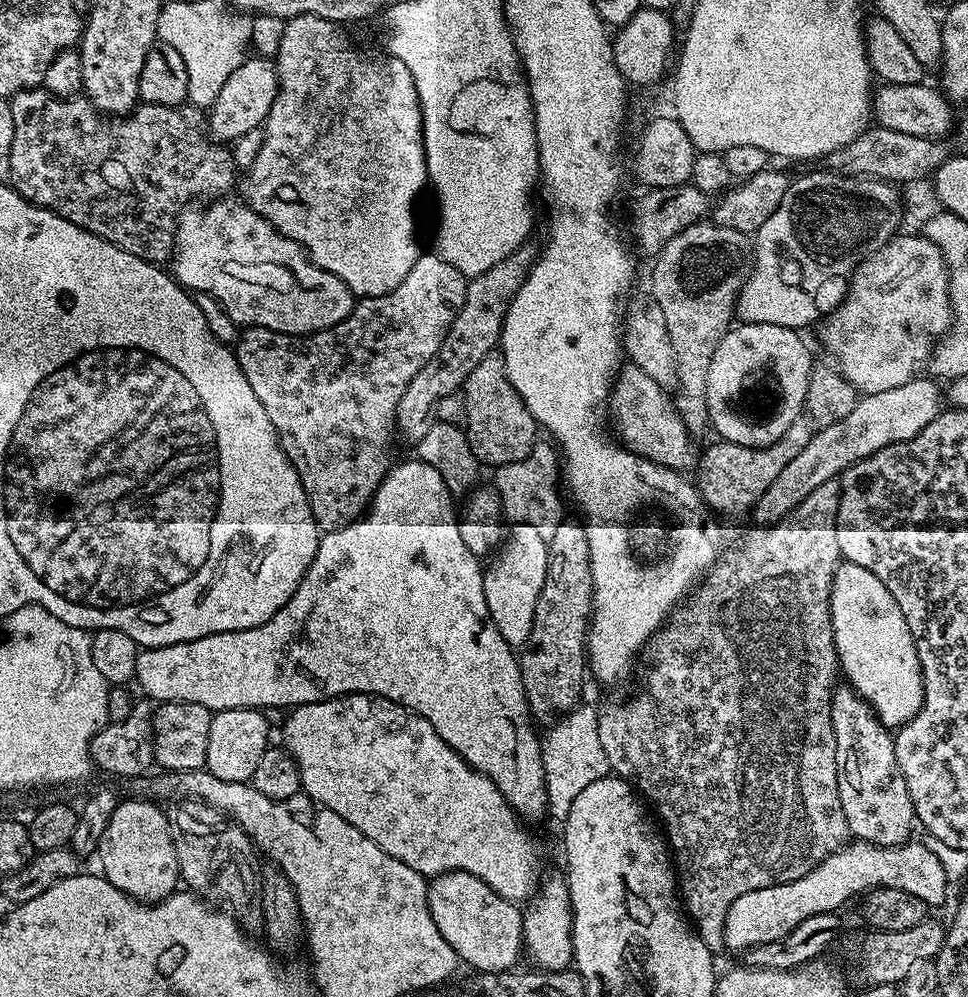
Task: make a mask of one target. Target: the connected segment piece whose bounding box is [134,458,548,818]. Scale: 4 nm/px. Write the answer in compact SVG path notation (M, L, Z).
M411 458L412 460L404 460L393 463L388 473L384 476L383 482L378 486L378 490L373 494L372 499L363 515L359 520L354 520L344 528L336 528L332 532L324 532L320 537L320 545L314 554L314 562L310 562L308 573L302 578L302 582L297 584L294 594L286 602L286 606L282 606L282 610L278 610L278 614L274 614L274 618L270 618L264 624L255 624L250 630L245 632L212 632L209 636L202 638L194 638L190 642L178 642L170 646L162 646L161 648L143 649L136 657L136 675L135 683L140 683L140 688L145 692L147 699L152 702L163 702L169 704L175 700L181 700L187 704L197 704L198 706L206 706L213 714L222 710L234 710L235 708L259 708L261 710L269 710L268 708L284 708L283 710L291 710L299 706L299 704L313 704L319 700L331 700L337 696L351 696L353 694L367 694L373 698L383 698L385 701L391 702L401 708L407 708L410 712L417 712L422 718L426 718L426 722L430 722L430 726L434 726L436 733L440 735L448 743L448 745L457 752L458 755L467 762L475 772L482 773L483 776L490 777L498 786L498 790L506 798L506 802L521 817L527 816L544 816L548 807L548 799L546 798L546 778L544 777L544 767L542 766L542 740L536 731L537 725L532 719L532 713L528 710L528 699L524 693L522 686L522 674L520 673L520 661L517 653L514 651L513 645L506 642L506 638L502 638L502 634L498 634L498 626L494 626L494 618L490 618L490 610L486 606L486 594L484 593L484 568L481 561L474 555L470 554L470 550L466 550L466 542L462 542L462 534L460 533L460 521L458 519L457 505L452 505L454 500L453 492L448 489L446 482L442 478L442 474L438 474L438 470L434 470L434 466L430 466L426 462L422 462L419 458Z

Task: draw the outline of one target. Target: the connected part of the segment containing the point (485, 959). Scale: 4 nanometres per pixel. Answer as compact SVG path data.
M466 871L446 872L433 877L428 885L428 905L434 924L441 931L442 936L449 942L456 952L459 961L464 961L481 972L504 972L513 969L523 955L524 918L521 907L511 900L502 898L490 886L475 878Z

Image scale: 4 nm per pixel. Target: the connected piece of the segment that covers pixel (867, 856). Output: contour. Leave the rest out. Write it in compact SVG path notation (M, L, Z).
M853 839L851 843L845 843L837 848L834 854L830 854L818 866L814 866L814 870L810 870L805 876L794 882L775 884L762 890L750 890L750 894L742 894L742 898L738 898L738 902L734 902L734 906L730 906L730 910L726 914L725 949L747 950L754 944L769 944L775 940L781 940L790 934L790 930L794 930L802 922L806 922L806 918L823 912L836 912L851 896L858 895L857 897L859 897L861 894L881 886L906 890L906 894L914 894L914 898L918 898L926 906L940 904L947 898L950 881L946 870L943 869L938 856L921 842L915 842L915 844L905 842L899 846L881 846L866 840Z

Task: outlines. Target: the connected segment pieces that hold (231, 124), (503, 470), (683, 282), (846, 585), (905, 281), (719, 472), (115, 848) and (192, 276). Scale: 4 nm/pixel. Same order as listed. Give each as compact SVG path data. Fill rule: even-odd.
M257 54L249 55L226 78L222 90L218 90L218 98L214 98L212 107L206 112L206 128L211 139L216 142L231 142L246 130L254 130L263 125L264 119L270 114L270 106L274 106L274 98L280 93L280 83L276 73L275 63L271 59Z
M537 441L532 445L531 454L518 462L499 465L492 484L499 494L505 519L512 524L537 527L543 540L548 542L563 523L565 513L558 492L562 476L560 454L553 443L546 442Z
M701 222L686 226L651 261L652 264L652 296L658 306L662 306L662 314L666 317L666 330L670 334L670 342L676 355L676 382L674 403L680 416L686 422L689 432L699 434L703 428L709 427L708 403L706 402L706 378L710 374L710 358L714 358L714 350L718 350L718 342L733 327L736 315L736 299L742 286L748 280L748 274L754 267L754 240L749 233L742 230L730 230L730 226L718 226L711 222Z
M842 562L837 566L836 573L834 574L832 593L830 594L830 614L832 615L832 625L834 626L834 646L836 647L838 668L843 674L843 677L845 674L848 678L847 683L870 707L872 707L872 711L875 712L876 717L883 722L885 728L889 730L899 730L903 724L910 723L918 714L918 710L924 701L924 679L922 678L922 666L918 658L916 643L910 634L910 626L906 626L906 618L902 614L902 610L898 606L894 594L890 594L890 590L886 590L886 586L882 586L882 578L874 578L874 574L870 574L870 570L866 570L866 566Z
M897 234L884 243L875 254L867 256L861 264L856 265L855 272L847 281L847 284L849 283L848 293L845 294L844 301L829 316L827 313L823 317L819 328L821 327L820 340L824 343L825 350L833 356L831 359L838 365L844 377L856 387L857 393L869 396L870 394L882 394L882 390L894 390L894 386L906 386L906 382L916 379L921 369L927 365L934 351L934 345L952 326L952 295L948 289L948 277L948 264L944 260L942 250L938 250L938 246L934 246L934 242L930 242L923 234L917 234L917 236Z
M803 419L795 420L790 430L786 430L786 434L778 438L778 442L765 448L738 446L721 439L717 439L716 444L710 445L708 449L705 447L702 461L698 466L698 473L700 472L698 487L700 497L710 506L711 511L728 517L736 516L747 508L748 511L755 509L756 503L760 501L760 495L772 485L778 474L782 474L782 469L790 463L790 458L794 458L802 451L802 446L810 442L814 428L811 423L808 423L809 425L804 423Z
M124 800L116 805L98 849L99 871L118 890L141 902L165 900L181 883L178 854L174 850L167 811L148 800Z
M232 198L213 199L205 212L200 208L181 211L176 222L176 243L170 257L171 275L181 288L213 296L237 326L265 328L291 336L305 337L333 328L351 314L354 294L343 280L313 264L298 242L280 233L249 204L228 199Z

